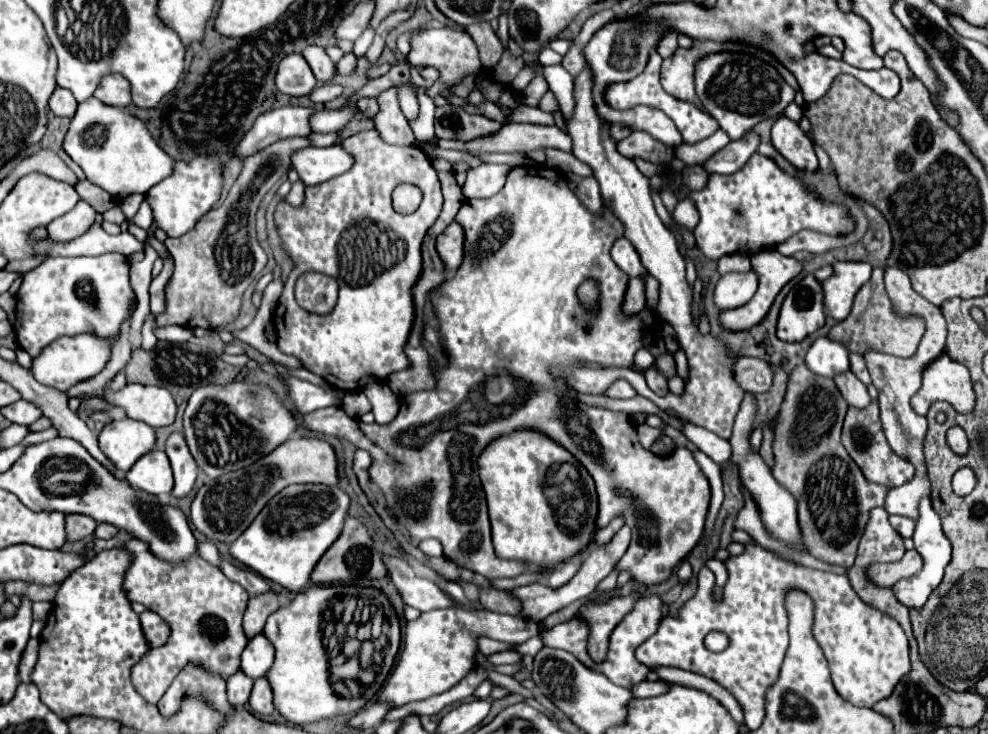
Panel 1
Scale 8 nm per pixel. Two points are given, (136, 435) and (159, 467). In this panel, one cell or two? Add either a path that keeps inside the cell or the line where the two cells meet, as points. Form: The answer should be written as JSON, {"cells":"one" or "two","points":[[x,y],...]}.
{"cells":"two","points":[[126,473],[133,467],[133,464],[137,463],[139,458],[152,452],[154,449]]}

